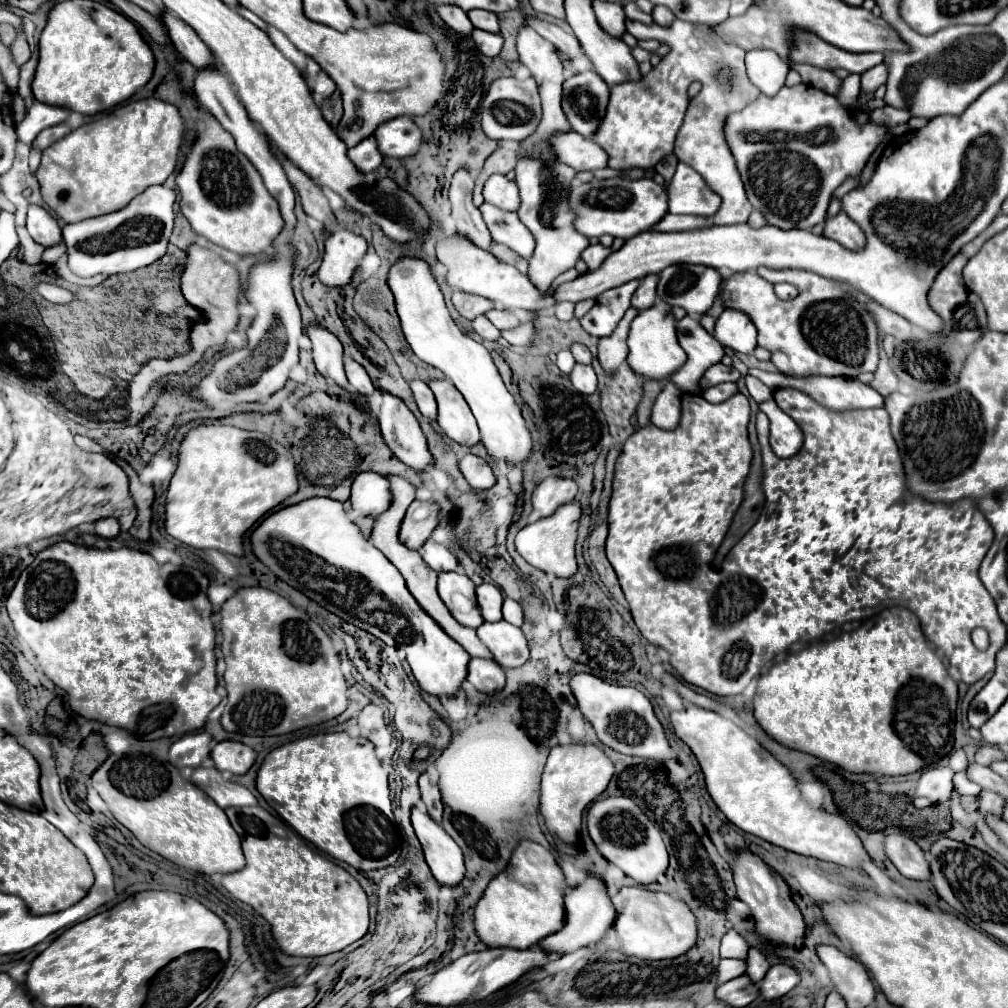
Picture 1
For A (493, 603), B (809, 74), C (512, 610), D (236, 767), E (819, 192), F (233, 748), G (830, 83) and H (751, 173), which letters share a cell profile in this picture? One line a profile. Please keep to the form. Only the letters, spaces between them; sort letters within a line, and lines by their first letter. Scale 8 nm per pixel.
A
B G
C
D F
E H

